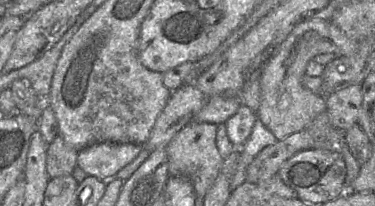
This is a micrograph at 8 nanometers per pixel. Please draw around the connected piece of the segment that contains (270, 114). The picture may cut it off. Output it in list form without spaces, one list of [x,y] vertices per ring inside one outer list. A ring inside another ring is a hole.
[[[311,17],[297,24],[275,50],[261,72],[261,99],[256,115],[278,141],[306,130],[320,113],[327,110],[326,97],[314,94],[302,84],[308,62],[320,54],[351,56],[358,51],[358,43],[348,39],[329,19]]]

